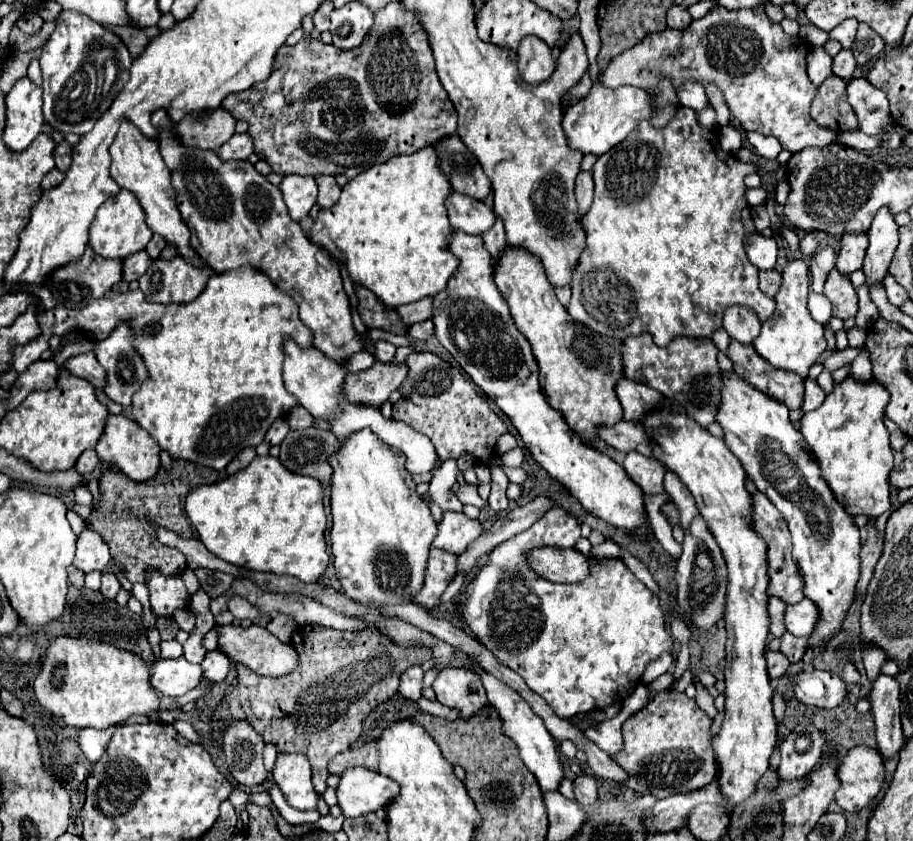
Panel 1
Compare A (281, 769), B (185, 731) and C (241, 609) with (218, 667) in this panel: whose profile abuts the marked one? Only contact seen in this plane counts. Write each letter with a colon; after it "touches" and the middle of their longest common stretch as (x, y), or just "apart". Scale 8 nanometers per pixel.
A: apart
B: apart
C: apart

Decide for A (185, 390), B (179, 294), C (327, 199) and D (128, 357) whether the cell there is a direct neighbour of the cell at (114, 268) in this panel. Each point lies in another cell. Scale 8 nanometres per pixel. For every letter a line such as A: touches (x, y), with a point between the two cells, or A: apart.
A: touches (87, 304)
B: apart
C: apart
D: apart

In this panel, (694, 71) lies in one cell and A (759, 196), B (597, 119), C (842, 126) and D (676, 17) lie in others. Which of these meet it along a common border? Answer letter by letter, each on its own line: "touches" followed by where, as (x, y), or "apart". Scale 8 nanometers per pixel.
A: apart
B: touches (622, 85)
C: touches (815, 120)
D: touches (678, 29)

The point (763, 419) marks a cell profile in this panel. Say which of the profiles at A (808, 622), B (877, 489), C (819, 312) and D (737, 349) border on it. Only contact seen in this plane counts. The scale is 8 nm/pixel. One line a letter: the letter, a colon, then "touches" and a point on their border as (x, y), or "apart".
A: touches (818, 612)
B: touches (822, 475)
C: apart
D: touches (760, 390)

